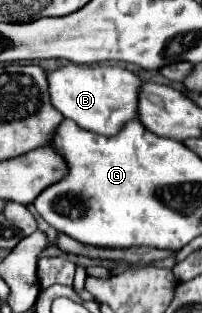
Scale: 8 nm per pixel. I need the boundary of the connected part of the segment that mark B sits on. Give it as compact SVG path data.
M65 65L61 69L47 73L49 93L53 107L67 119L73 119L79 127L101 133L115 135L125 123L137 119L139 91L143 81L129 69L119 65Z

